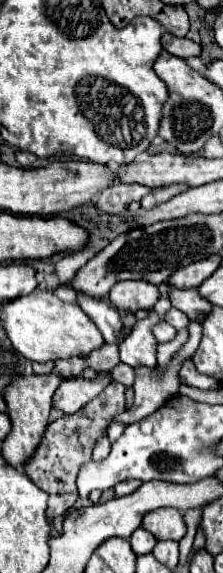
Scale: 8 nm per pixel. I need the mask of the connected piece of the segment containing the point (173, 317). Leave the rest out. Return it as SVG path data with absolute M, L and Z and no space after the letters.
M171 307L171 311L167 313L165 321L167 321L167 323L171 323L171 325L173 325L177 331L181 331L181 329L187 329L187 325L189 325L189 319L187 319L187 315L185 315L183 311L175 309L175 307Z

